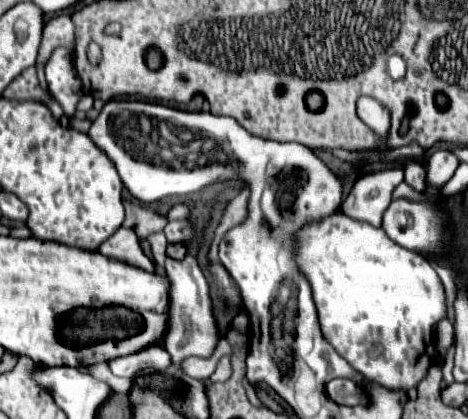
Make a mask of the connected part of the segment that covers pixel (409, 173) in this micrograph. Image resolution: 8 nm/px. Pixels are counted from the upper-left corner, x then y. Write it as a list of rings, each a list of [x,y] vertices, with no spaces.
[[[406,160],[404,164],[404,174],[406,174],[406,182],[410,186],[414,186],[418,192],[424,190],[424,176],[426,176],[426,170],[422,166],[420,160]]]

